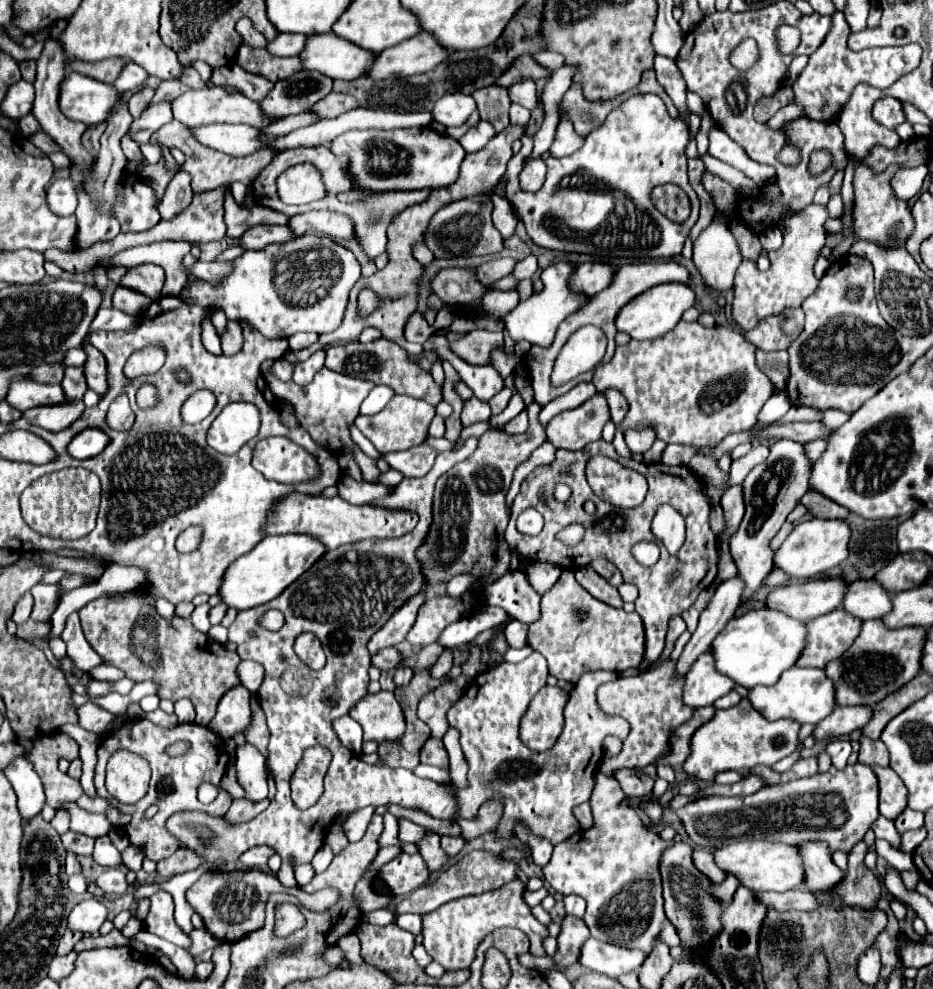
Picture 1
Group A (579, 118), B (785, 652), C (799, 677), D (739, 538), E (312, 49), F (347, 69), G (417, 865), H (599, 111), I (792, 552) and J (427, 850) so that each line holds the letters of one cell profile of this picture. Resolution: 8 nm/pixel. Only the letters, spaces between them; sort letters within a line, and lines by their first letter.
A H
B
C
D
E F
G
I
J

